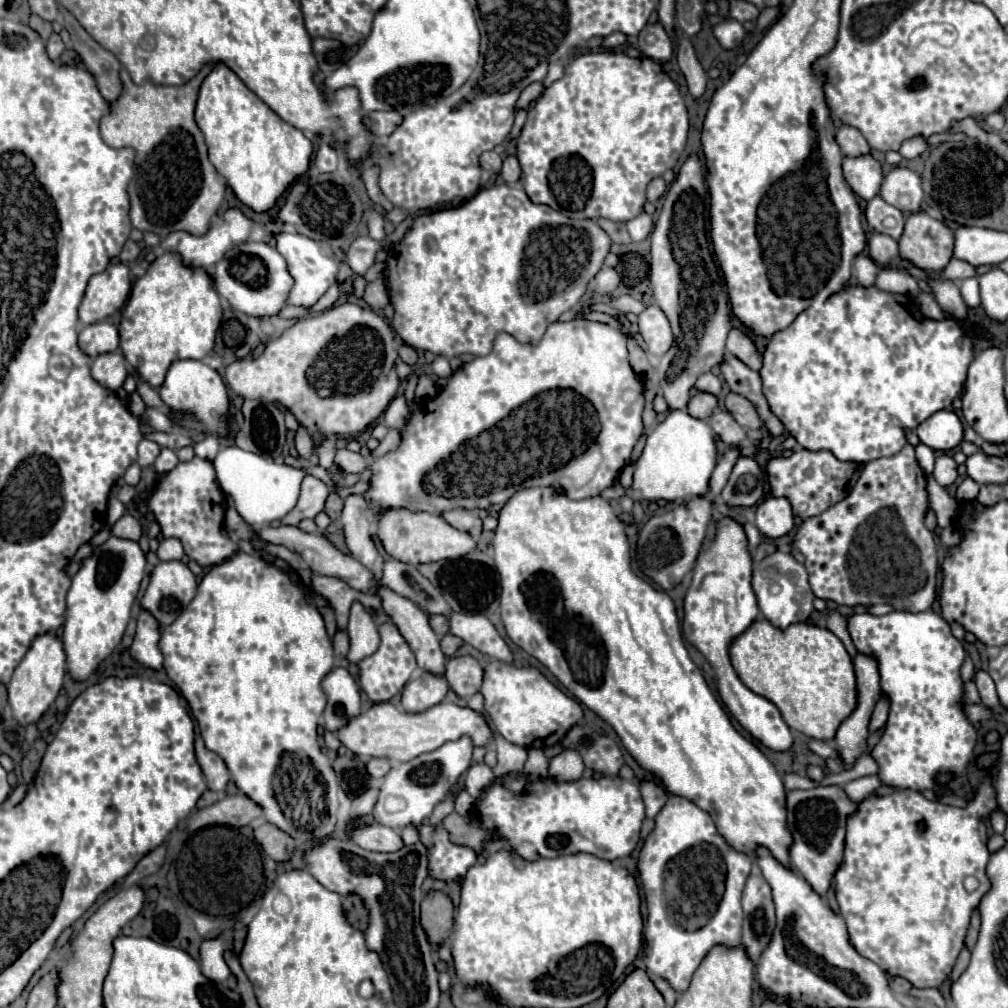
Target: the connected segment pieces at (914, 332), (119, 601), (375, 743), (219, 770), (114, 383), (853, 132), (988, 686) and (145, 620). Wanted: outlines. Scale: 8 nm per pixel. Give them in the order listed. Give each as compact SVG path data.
M848 286L842 288L840 292L834 292L832 296L828 296L828 300L820 306L820 310L804 310L798 314L798 318L784 330L778 330L770 336L768 346L764 350L764 364L760 370L760 378L762 378L762 392L768 400L768 406L772 410L774 416L780 418L780 422L784 424L784 428L788 430L790 436L796 438L796 442L810 450L810 452L820 452L820 450L830 450L834 452L834 456L838 460L844 462L860 462L860 464L868 464L872 460L878 458L888 458L898 454L908 442L906 442L906 434L914 432L916 426L926 420L928 416L932 416L938 410L946 410L952 406L954 398L960 396L964 382L966 382L966 370L968 364L974 358L974 342L968 336L966 328L952 316L942 318L942 320L932 320L926 318L918 308L914 298L904 296L904 294L892 294L892 292L884 292L876 286Z
M106 540L104 544L94 546L92 554L84 558L66 596L68 612L62 636L68 672L74 680L86 680L120 644L144 578L144 570L146 554L136 540Z
M378 702L370 708L362 710L358 716L350 718L342 728L336 730L338 740L356 756L364 758L388 758L392 762L408 762L424 752L432 752L440 748L444 742L458 740L460 736L470 736L476 746L490 744L490 728L484 716L476 714L466 706L458 706L452 702L440 702L424 712L408 714L400 712L392 702Z
M196 738L194 742L196 746L196 760L204 772L204 778L208 782L208 790L214 790L214 792L224 792L228 780L230 780L230 774L228 774L228 768L224 764L224 760L216 754L216 752L210 752L202 738Z
M106 352L106 354L96 356L92 362L92 376L104 388L118 390L128 376L126 358L120 352Z
M842 124L838 128L836 142L842 148L842 154L844 156L862 156L862 154L868 154L870 152L870 146L864 140L864 136L860 134L860 144L858 144L858 130L852 128L852 126L848 126L848 124Z
M984 670L976 672L974 682L976 682L976 686L978 686L978 692L980 692L980 698L982 698L982 704L984 704L984 706L988 706L988 708L1000 706L1000 698L998 698L998 694L996 694L994 682L992 682L992 678L988 676L988 672L984 672Z
M140 612L138 616L138 628L136 628L136 638L132 642L132 656L154 670L162 668L162 652L158 648L160 642L160 628L156 620L148 612Z

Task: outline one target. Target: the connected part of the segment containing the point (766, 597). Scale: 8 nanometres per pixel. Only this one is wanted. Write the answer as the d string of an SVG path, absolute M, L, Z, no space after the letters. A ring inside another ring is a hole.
M776 550L774 554L766 556L754 570L752 588L756 592L762 616L778 628L786 628L794 622L804 622L814 612L814 594L808 584L808 572L804 564L800 564L790 552ZM774 584L778 584L778 592L772 592Z

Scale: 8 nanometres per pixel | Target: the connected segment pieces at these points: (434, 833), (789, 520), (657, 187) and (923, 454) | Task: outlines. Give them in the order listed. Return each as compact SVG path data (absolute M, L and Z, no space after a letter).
M414 824L420 834L420 842L428 850L428 874L434 880L442 880L444 892L452 894L454 884L462 884L464 874L478 862L478 852L470 846L450 840L444 826Z
M768 496L756 508L754 524L768 538L778 538L794 528L794 512L786 498Z
M654 178L650 184L648 184L648 200L650 202L656 202L662 194L664 194L664 190L666 190L666 182L664 182L664 178Z
M924 444L916 446L916 460L918 460L918 464L922 466L922 470L926 474L932 472L932 468L934 468L934 452L928 446L924 446Z

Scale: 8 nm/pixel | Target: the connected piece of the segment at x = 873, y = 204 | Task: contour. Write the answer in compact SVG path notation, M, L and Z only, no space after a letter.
M874 196L864 212L870 228L874 228L880 234L888 234L892 238L900 238L902 230L904 230L904 214L890 206L888 202L884 202L880 196Z

